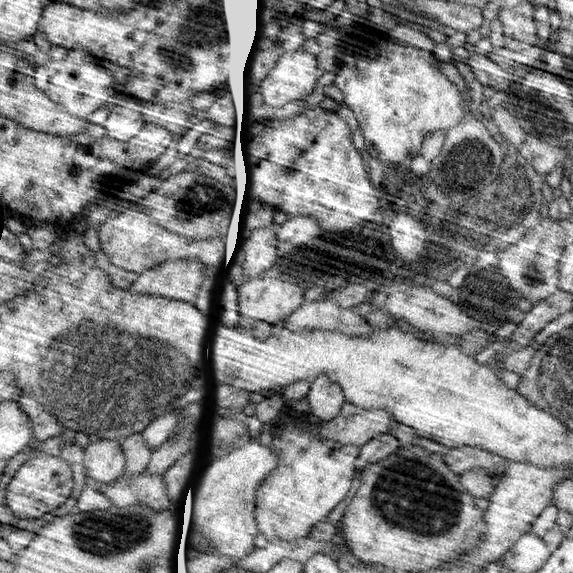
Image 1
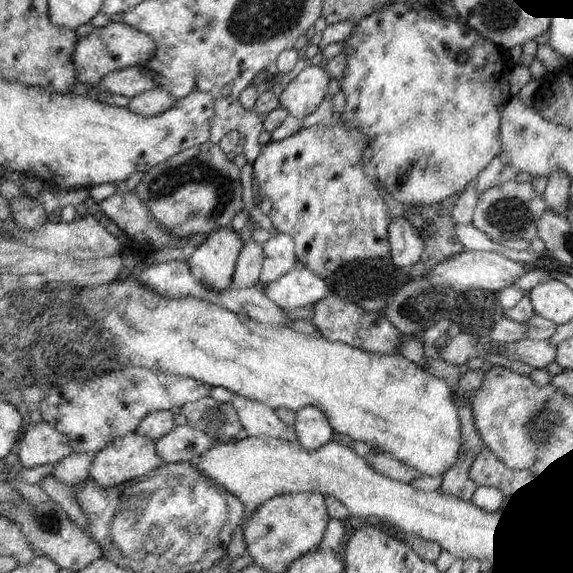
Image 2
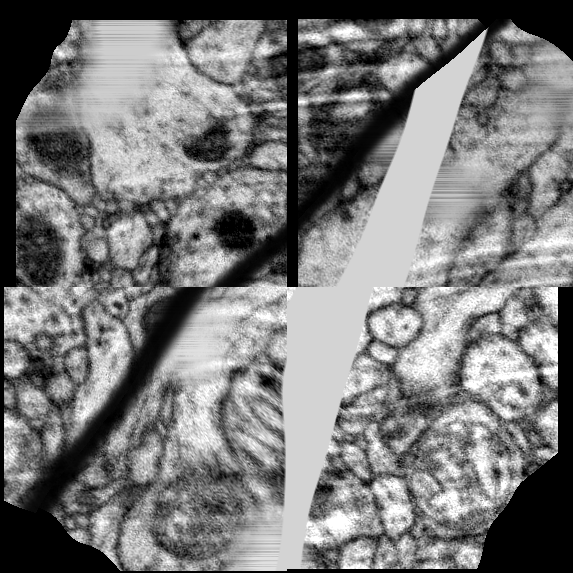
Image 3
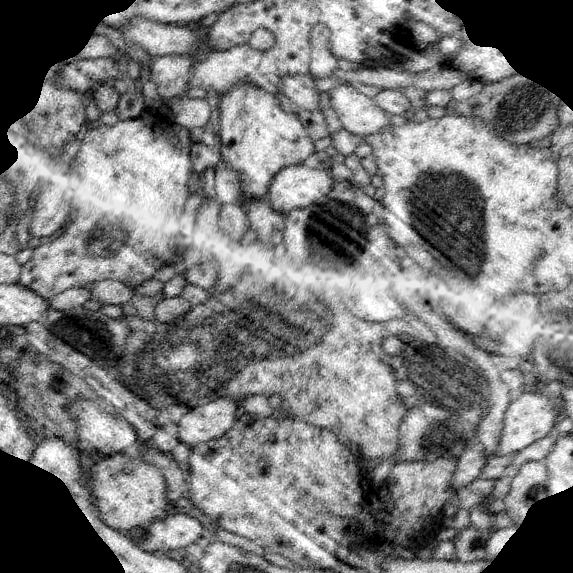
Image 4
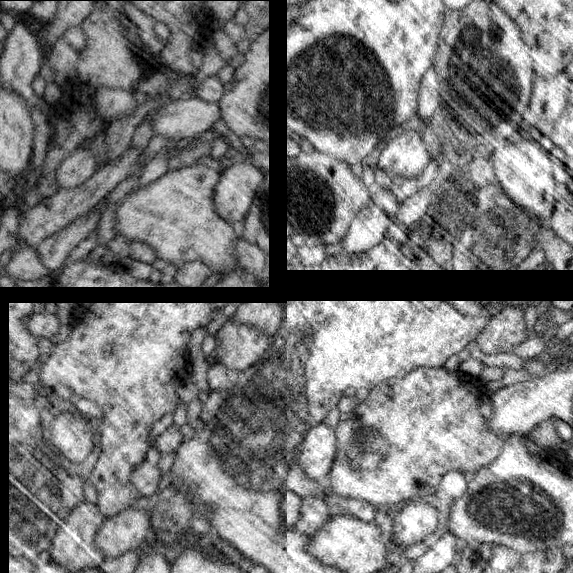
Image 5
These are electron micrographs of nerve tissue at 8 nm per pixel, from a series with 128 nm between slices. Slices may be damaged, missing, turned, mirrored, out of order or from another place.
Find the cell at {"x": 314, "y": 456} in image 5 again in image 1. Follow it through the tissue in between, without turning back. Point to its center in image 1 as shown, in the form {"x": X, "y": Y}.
{"x": 325, "y": 400}

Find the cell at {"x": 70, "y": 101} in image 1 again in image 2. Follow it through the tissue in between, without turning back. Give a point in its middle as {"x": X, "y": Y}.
{"x": 109, "y": 48}

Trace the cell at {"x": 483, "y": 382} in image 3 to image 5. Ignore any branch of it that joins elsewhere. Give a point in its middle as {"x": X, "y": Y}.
{"x": 344, "y": 544}

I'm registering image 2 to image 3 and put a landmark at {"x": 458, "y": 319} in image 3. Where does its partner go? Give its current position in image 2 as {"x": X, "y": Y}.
{"x": 329, "y": 484}

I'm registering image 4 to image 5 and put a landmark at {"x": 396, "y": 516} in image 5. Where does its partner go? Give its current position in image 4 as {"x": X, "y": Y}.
{"x": 186, "y": 516}

